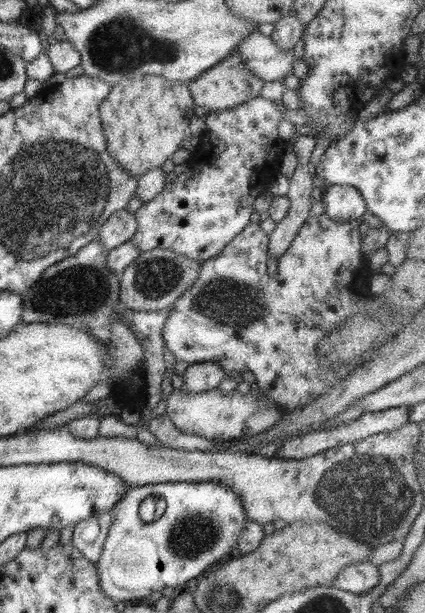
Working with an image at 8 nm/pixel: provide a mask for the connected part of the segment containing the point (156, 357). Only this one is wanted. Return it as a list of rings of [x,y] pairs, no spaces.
[[[169,309],[130,312],[131,331],[144,349],[144,374],[147,377],[146,403],[141,414],[150,416],[162,399],[161,382],[166,370],[162,331]]]

